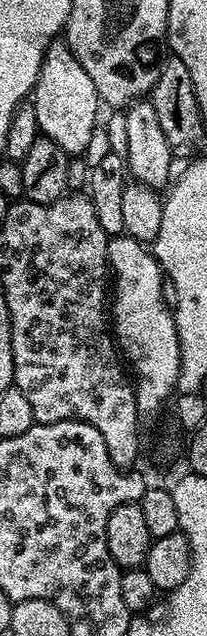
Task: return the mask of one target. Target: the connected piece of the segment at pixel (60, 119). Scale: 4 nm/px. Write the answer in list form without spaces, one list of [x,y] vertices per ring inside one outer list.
[[[56,39],[49,43],[33,90],[33,104],[42,136],[53,139],[53,143],[69,155],[86,154],[89,139],[97,127],[98,121],[95,120],[99,117],[101,102],[97,87],[93,87],[93,79],[89,79],[85,67],[77,63],[66,40]]]

